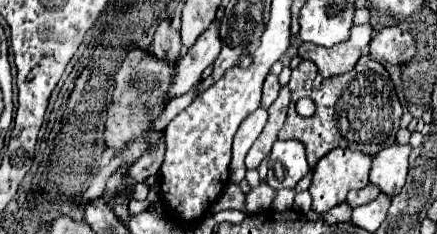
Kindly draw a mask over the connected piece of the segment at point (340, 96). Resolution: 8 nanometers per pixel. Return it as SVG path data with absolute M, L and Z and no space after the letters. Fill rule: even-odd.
M360 57L356 67L344 75L324 79L312 61L302 61L294 71L288 83L292 93L292 101L288 107L288 117L284 127L278 133L278 139L288 141L296 139L304 143L308 165L314 165L322 159L322 155L330 153L336 147L346 147L352 151L376 155L384 147L396 143L396 131L400 129L402 105L396 97L394 85L390 81L388 71L382 63L372 57ZM300 97L312 97L316 105L316 113L308 119L300 117L294 109Z

